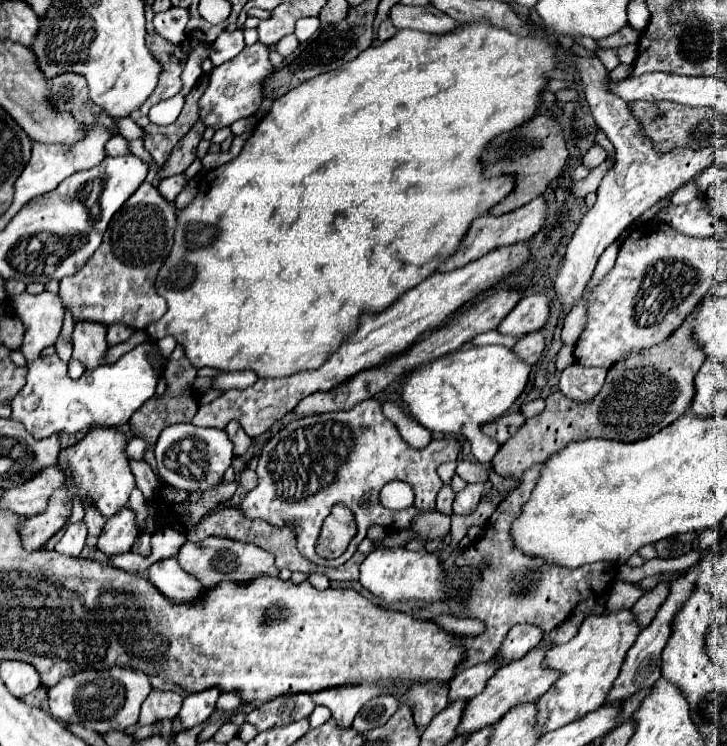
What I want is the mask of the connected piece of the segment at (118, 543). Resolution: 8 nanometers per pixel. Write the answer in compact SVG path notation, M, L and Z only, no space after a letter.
M123 507L123 511L119 511L119 515L113 515L105 523L105 529L97 541L97 549L101 553L105 553L107 557L121 555L121 553L129 553L135 541L137 541L135 519L131 519L131 511L127 507Z

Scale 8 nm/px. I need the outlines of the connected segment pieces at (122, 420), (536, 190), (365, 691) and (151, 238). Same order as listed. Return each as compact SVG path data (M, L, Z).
M145 341L129 351L129 355L123 355L115 365L99 365L93 371L85 371L77 381L67 375L67 365L55 355L27 357L27 383L11 401L11 419L21 421L35 439L45 439L53 433L75 435L81 429L85 431L96 425L126 424L133 411L155 395L159 373L153 369L147 353L161 357L159 347L153 341Z
M537 115L535 119L529 119L527 123L497 135L491 143L481 153L481 163L483 163L483 175L485 177L495 177L495 175L515 175L515 189L495 207L491 207L487 213L489 215L503 215L509 213L531 199L539 197L547 185L557 179L567 163L567 145L563 139L563 129L555 119L547 119L545 115Z
M359 685L359 687L337 687L331 691L319 691L311 695L315 705L323 705L331 711L331 719L339 727L349 727L359 713L359 709L373 699L375 695L383 695L383 687L375 685Z
M147 181L113 215L99 251L79 273L61 279L59 297L71 309L75 321L99 321L105 325L125 323L131 329L145 329L163 317L167 303L153 289L163 259L171 251L175 231L175 203L167 203Z

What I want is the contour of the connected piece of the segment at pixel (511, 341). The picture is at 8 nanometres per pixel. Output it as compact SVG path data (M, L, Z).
M489 331L489 333L483 333L483 335L477 335L469 341L471 345L491 345L491 343L499 343L499 345L505 345L505 347L513 347L515 345L515 337L507 337L507 335L501 335L499 331Z

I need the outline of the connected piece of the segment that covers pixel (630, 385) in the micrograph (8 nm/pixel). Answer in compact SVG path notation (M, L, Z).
M691 315L687 321L665 341L651 349L631 351L627 359L617 361L609 373L603 389L587 403L577 403L561 391L545 399L545 409L525 421L525 425L497 451L493 467L501 477L515 475L521 479L523 471L535 463L543 463L551 453L563 449L567 443L587 437L615 439L615 441L641 441L651 437L683 417L693 401L693 379L703 365L703 355L691 343Z

